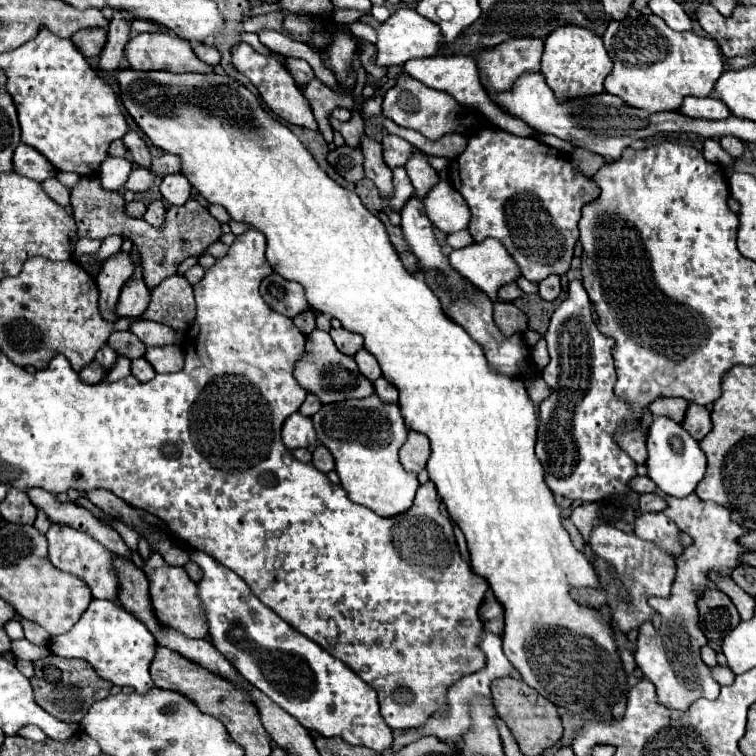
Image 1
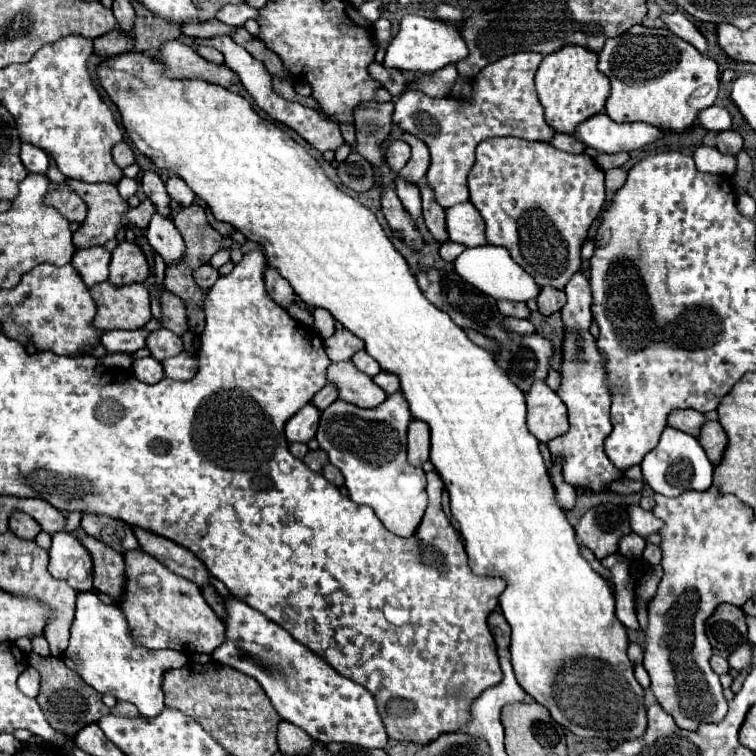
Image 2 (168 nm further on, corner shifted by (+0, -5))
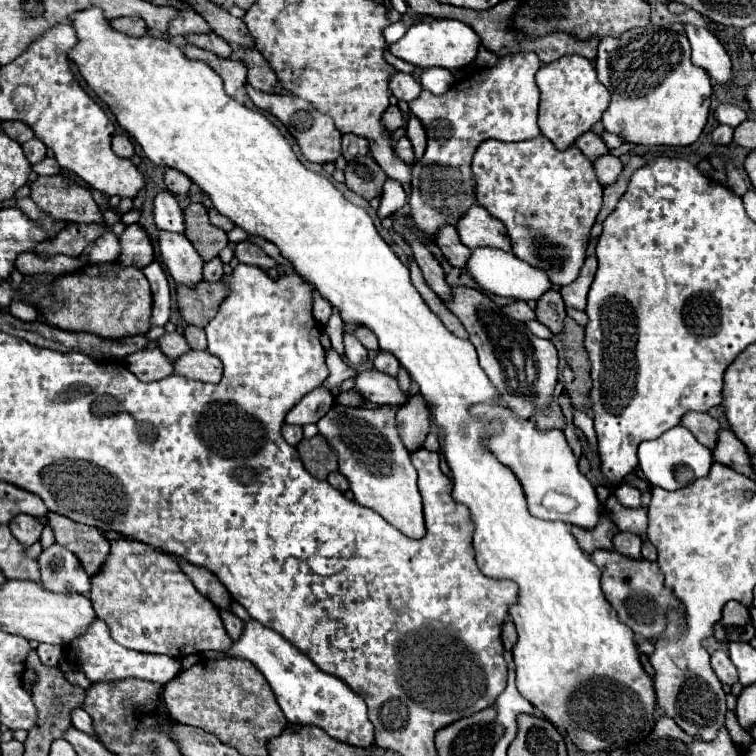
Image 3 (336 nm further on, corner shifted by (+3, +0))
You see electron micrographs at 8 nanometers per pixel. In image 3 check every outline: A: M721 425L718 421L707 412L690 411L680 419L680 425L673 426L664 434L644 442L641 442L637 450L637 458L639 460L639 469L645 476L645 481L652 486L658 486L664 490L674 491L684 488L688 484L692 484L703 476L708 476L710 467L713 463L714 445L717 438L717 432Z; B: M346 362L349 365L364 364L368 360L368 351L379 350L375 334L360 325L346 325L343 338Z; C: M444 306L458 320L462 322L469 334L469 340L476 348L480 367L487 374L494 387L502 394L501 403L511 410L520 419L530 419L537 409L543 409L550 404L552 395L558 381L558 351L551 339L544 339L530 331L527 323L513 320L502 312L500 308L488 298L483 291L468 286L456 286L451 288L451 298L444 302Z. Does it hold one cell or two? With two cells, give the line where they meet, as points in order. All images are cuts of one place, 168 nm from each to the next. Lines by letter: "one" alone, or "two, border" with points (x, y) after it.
A: two, border (680, 425), (683, 425), (702, 444), (711, 449)
B: two, border (345, 333), (352, 334), (368, 350)
C: one

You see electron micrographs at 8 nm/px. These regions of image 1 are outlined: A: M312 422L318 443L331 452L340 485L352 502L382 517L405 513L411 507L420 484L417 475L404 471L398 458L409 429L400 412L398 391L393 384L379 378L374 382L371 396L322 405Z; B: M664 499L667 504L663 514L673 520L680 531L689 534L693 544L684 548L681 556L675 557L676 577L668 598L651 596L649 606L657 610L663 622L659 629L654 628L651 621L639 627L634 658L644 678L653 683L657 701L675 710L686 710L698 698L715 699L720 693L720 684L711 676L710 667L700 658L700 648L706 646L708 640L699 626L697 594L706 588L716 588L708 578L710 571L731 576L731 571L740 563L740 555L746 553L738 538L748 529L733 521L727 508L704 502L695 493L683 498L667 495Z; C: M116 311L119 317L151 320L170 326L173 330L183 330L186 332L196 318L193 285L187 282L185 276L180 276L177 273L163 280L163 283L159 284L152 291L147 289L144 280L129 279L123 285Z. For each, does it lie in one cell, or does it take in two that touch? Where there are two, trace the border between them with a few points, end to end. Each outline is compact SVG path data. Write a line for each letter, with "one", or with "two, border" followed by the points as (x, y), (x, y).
A: two, border (374, 394), (382, 401), (397, 404)
B: one
C: two, border (150, 291), (150, 301), (140, 318)

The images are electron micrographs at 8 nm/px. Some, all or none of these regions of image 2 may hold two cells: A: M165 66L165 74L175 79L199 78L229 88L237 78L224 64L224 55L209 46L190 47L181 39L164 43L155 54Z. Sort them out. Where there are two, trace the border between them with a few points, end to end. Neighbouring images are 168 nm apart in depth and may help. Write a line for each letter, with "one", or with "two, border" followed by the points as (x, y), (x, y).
A: two, border (196, 49), (204, 58), (216, 64), (223, 64)

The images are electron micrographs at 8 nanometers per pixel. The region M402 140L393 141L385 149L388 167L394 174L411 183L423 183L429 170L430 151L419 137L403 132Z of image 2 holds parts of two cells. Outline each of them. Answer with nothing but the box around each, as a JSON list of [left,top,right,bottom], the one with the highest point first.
[[398,132,430,183],[384,141,411,175]]

